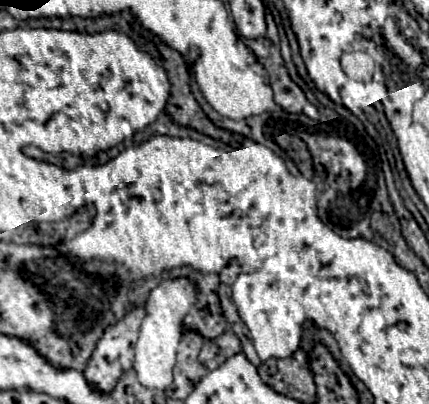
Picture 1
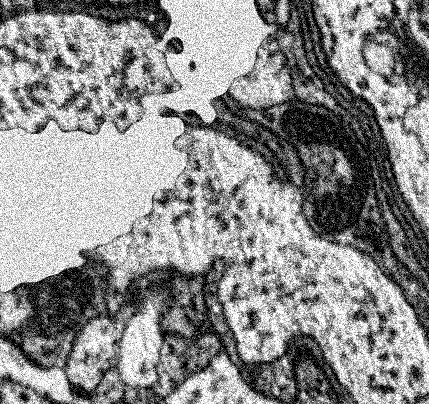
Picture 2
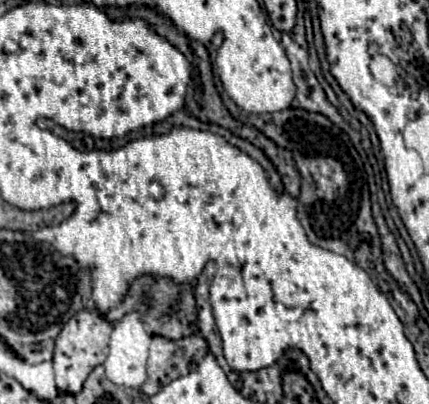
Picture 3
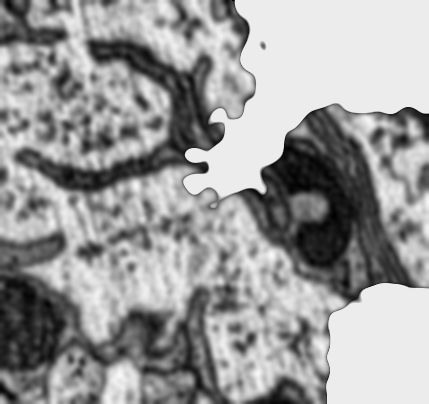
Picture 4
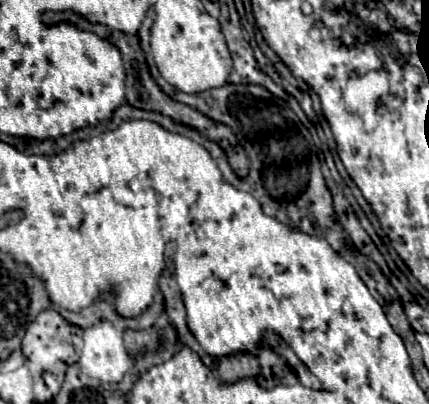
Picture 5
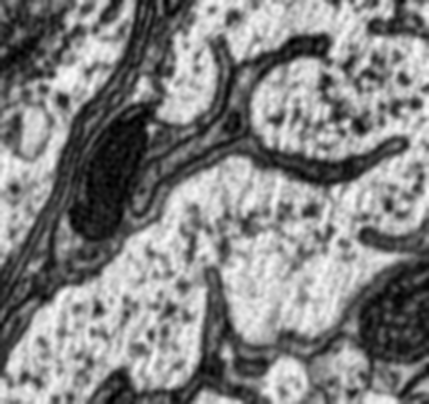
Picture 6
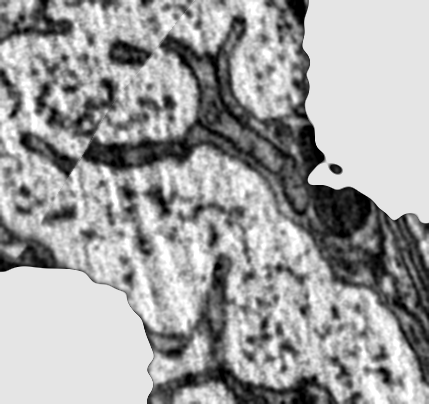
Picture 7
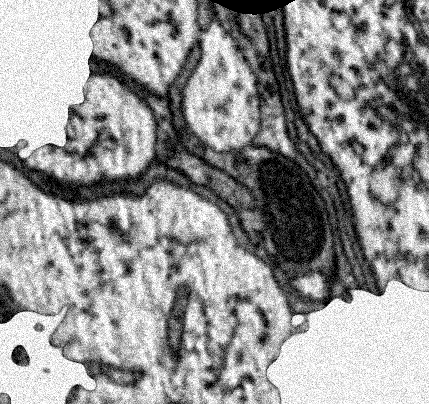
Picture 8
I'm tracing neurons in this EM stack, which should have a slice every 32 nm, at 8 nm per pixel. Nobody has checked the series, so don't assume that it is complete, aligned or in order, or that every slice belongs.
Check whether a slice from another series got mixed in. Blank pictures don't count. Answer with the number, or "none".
none

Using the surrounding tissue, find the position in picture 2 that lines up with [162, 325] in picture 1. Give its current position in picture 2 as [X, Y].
[145, 322]

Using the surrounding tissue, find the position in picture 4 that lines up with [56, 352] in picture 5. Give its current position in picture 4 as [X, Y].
[76, 388]

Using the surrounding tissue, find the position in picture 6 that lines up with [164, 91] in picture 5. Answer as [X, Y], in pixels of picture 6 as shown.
[209, 122]

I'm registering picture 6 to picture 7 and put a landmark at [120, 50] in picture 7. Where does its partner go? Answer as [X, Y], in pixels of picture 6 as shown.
[318, 47]

